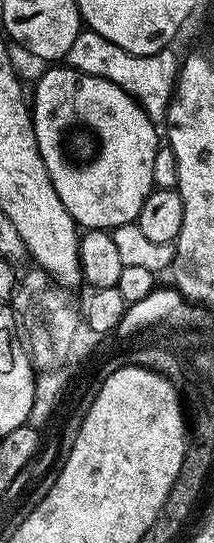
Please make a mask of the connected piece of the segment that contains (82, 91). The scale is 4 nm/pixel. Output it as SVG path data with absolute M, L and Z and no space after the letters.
M69 67L47 69L50 70L34 85L32 116L36 143L40 147L44 167L48 167L52 187L56 187L56 195L60 195L60 203L68 207L72 219L83 230L112 231L121 225L137 222L144 199L148 199L155 188L153 164L160 146L159 130L138 102L116 83L104 78L81 76Z

